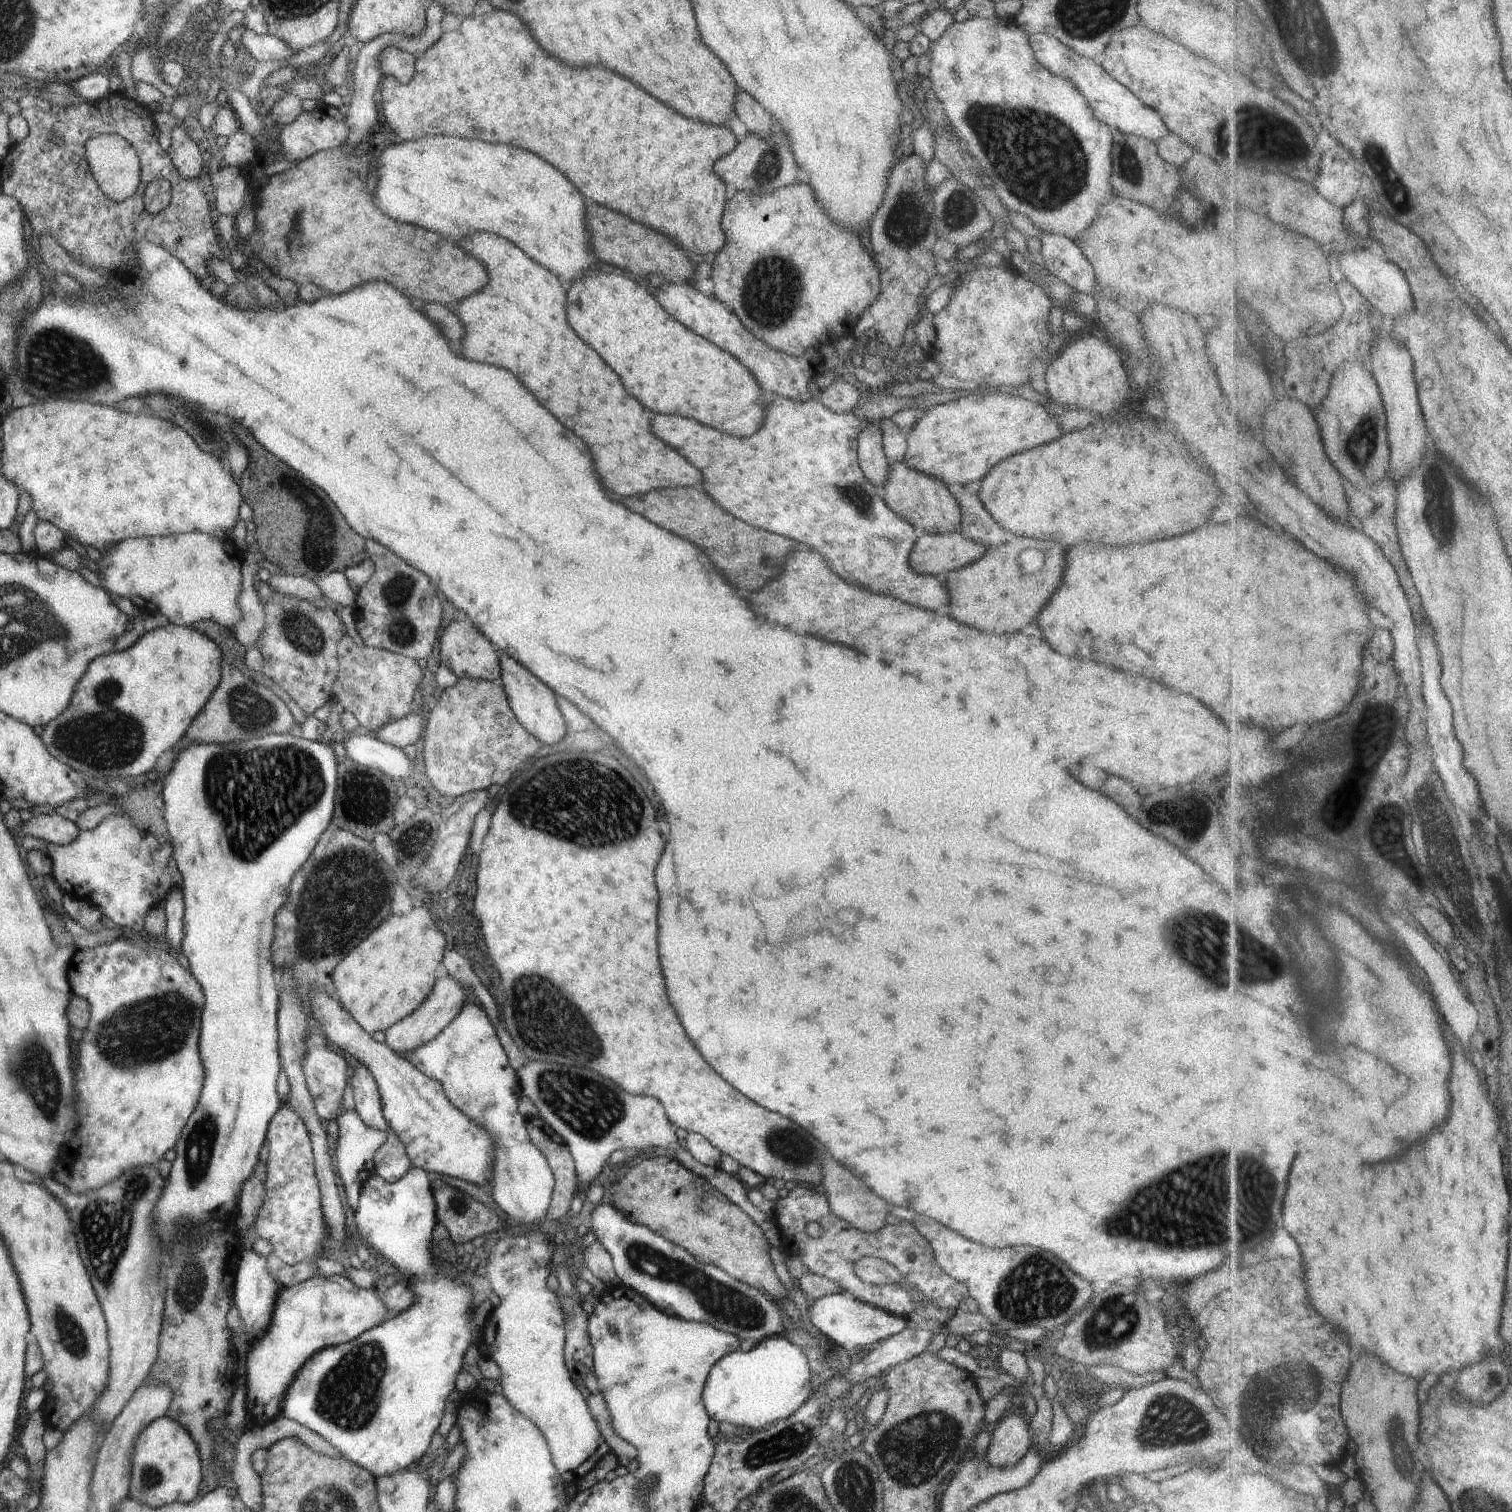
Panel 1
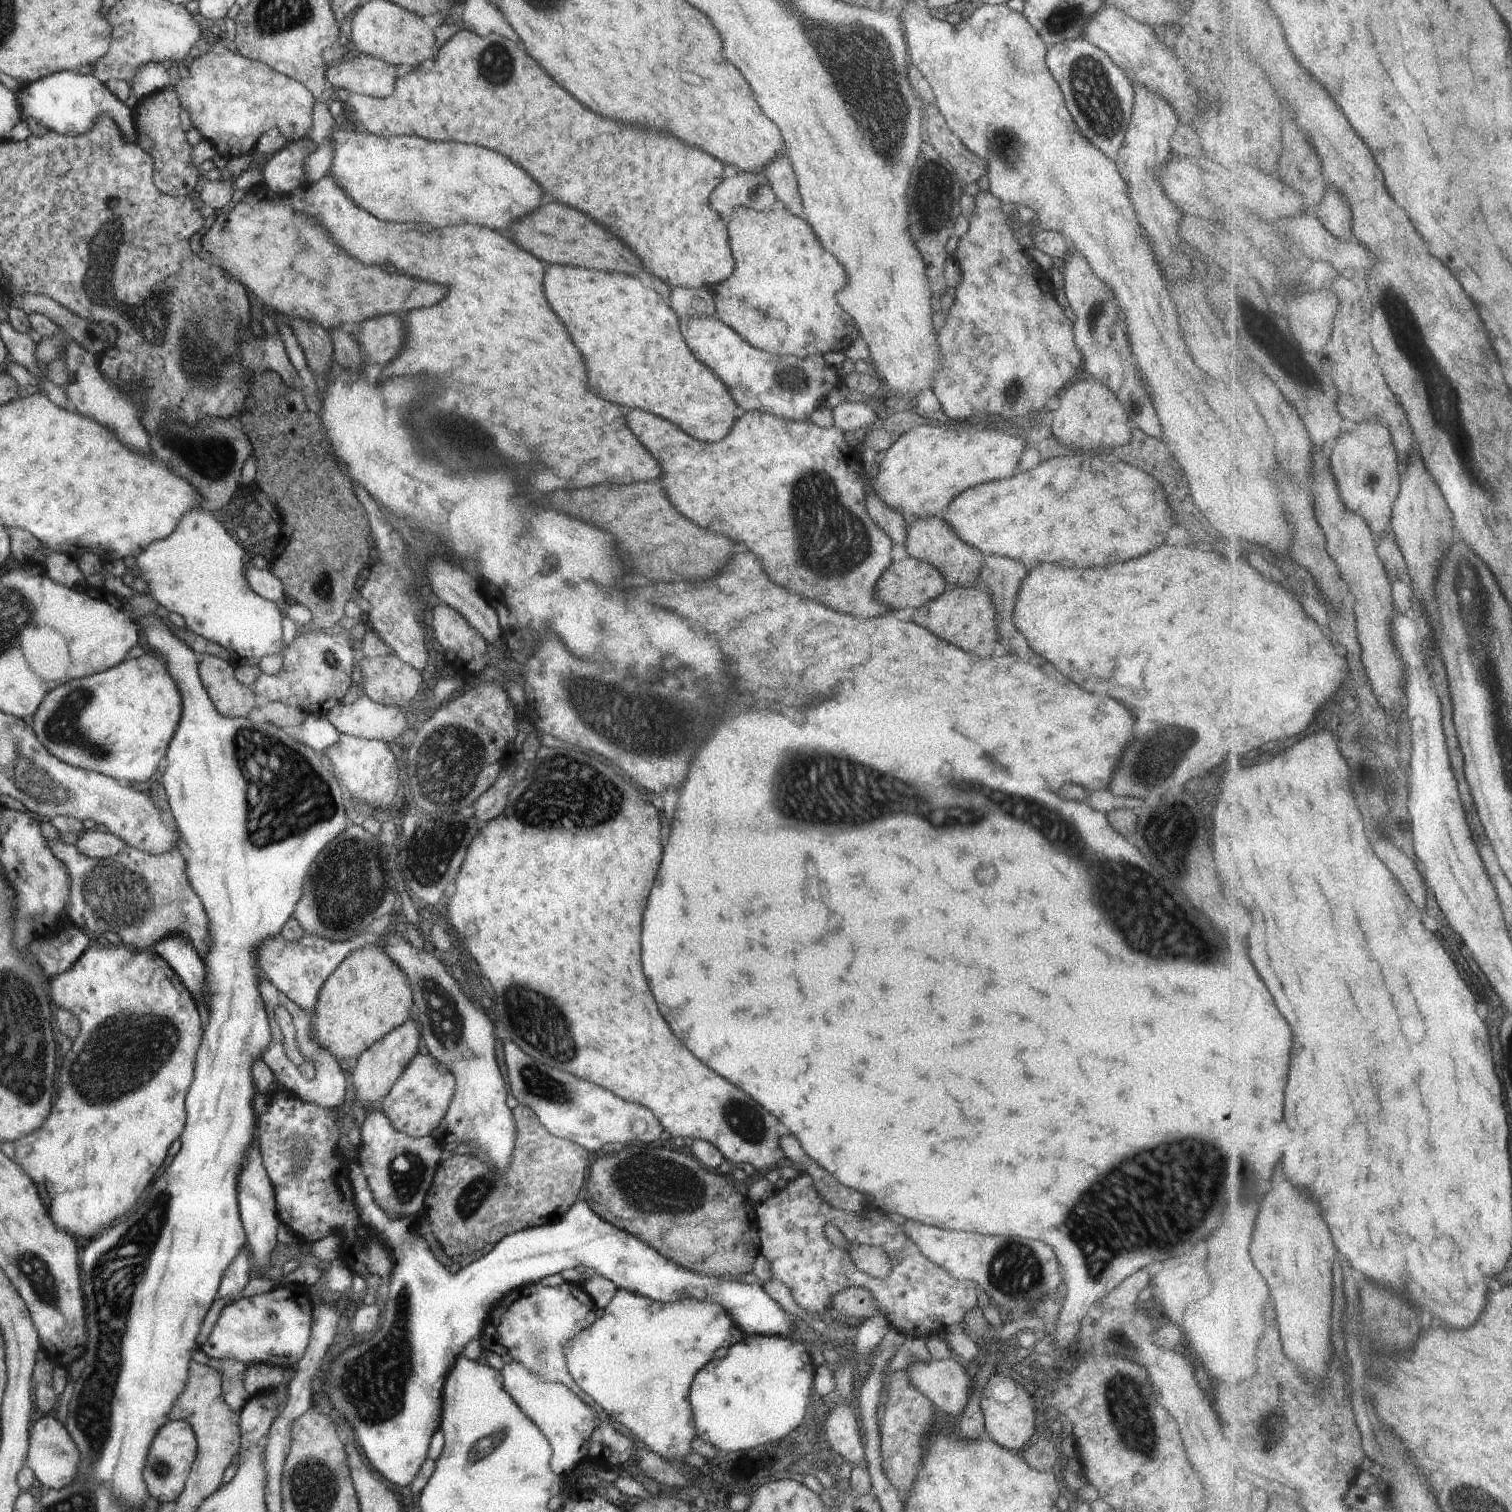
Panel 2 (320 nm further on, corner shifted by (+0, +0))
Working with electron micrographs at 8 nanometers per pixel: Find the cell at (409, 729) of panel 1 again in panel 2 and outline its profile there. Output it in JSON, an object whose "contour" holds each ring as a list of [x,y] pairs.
{"contour":[[[340,733],[338,740],[322,751],[324,760],[328,762],[328,767],[337,777],[345,795],[353,797],[358,803],[366,802],[382,808],[382,812],[388,810],[394,802],[394,796],[400,794],[396,757],[388,745],[389,742]]]}

